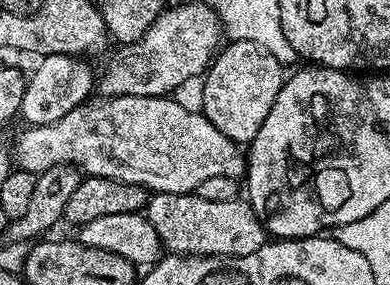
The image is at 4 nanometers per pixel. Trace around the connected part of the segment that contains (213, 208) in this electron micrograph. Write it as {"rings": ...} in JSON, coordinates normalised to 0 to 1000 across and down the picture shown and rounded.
{"rings":[[[387,677],[372,723],[377,775],[410,828],[415,870],[462,902],[615,902],[685,856],[690,821],[628,698],[546,712],[497,677]]]}

